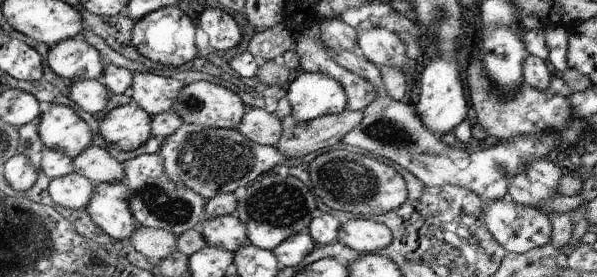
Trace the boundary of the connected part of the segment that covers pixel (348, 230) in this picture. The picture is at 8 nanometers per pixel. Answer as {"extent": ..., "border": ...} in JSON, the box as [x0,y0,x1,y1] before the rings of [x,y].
{"extent":[337,218,391,254],"border":[[[353,218],[341,223],[337,242],[363,254],[381,252],[391,244],[391,238],[389,228],[375,218]]]}

